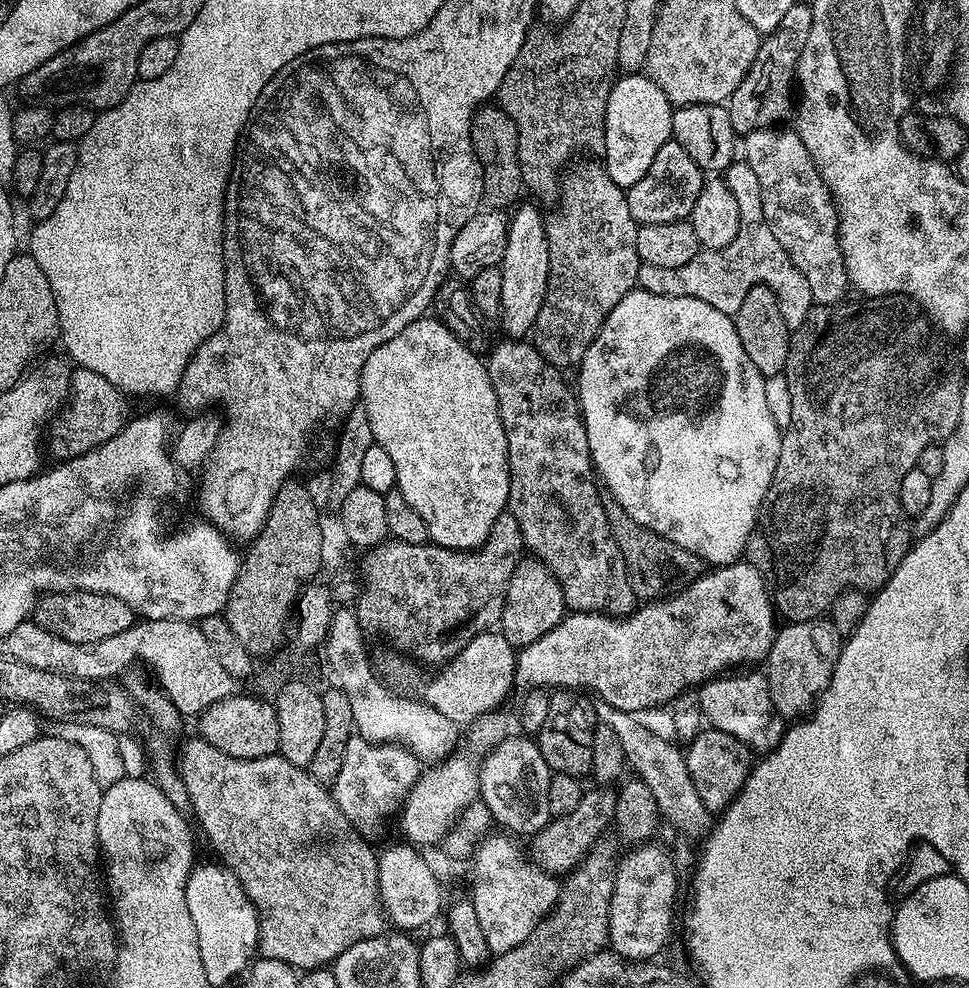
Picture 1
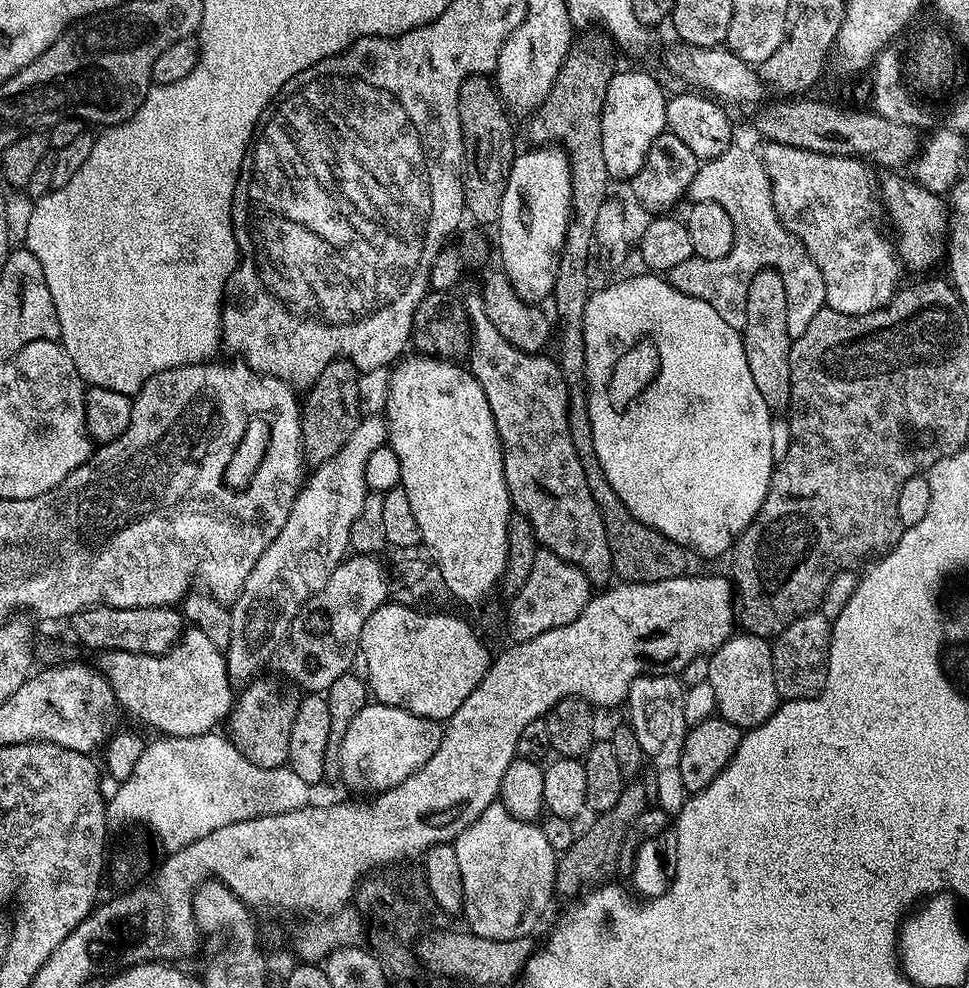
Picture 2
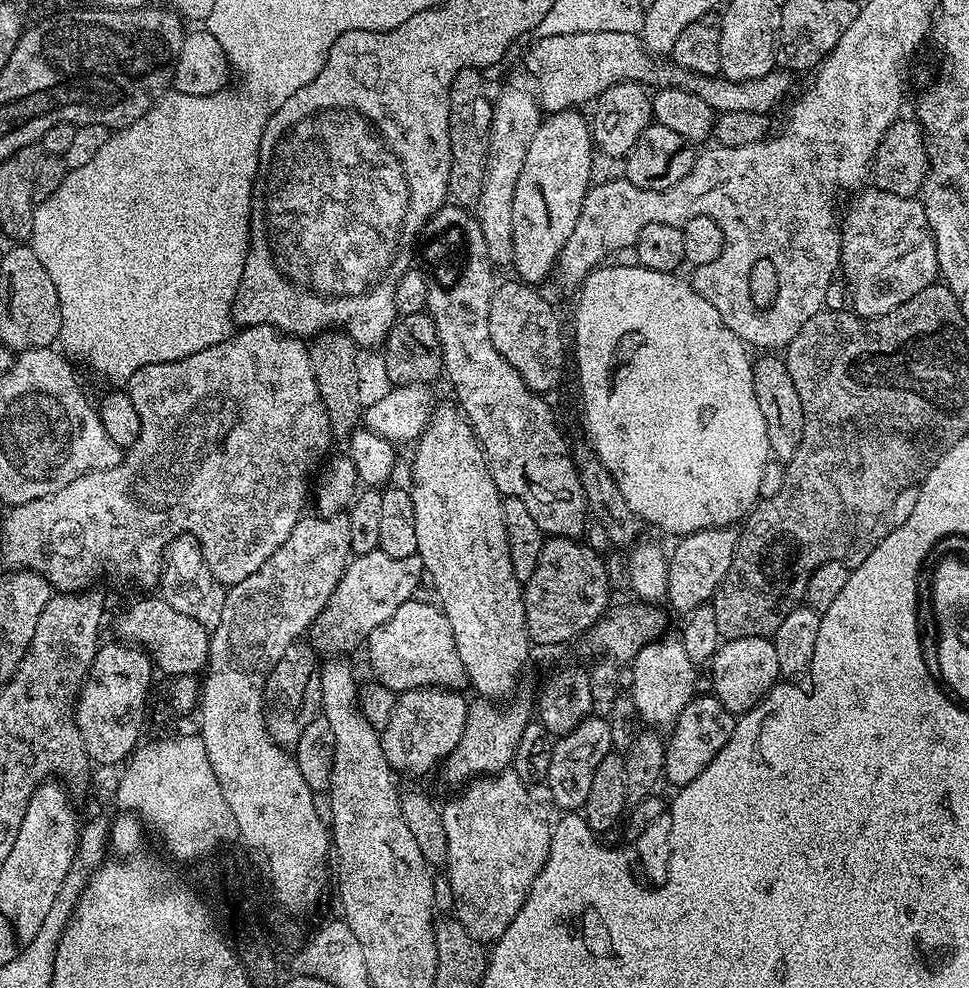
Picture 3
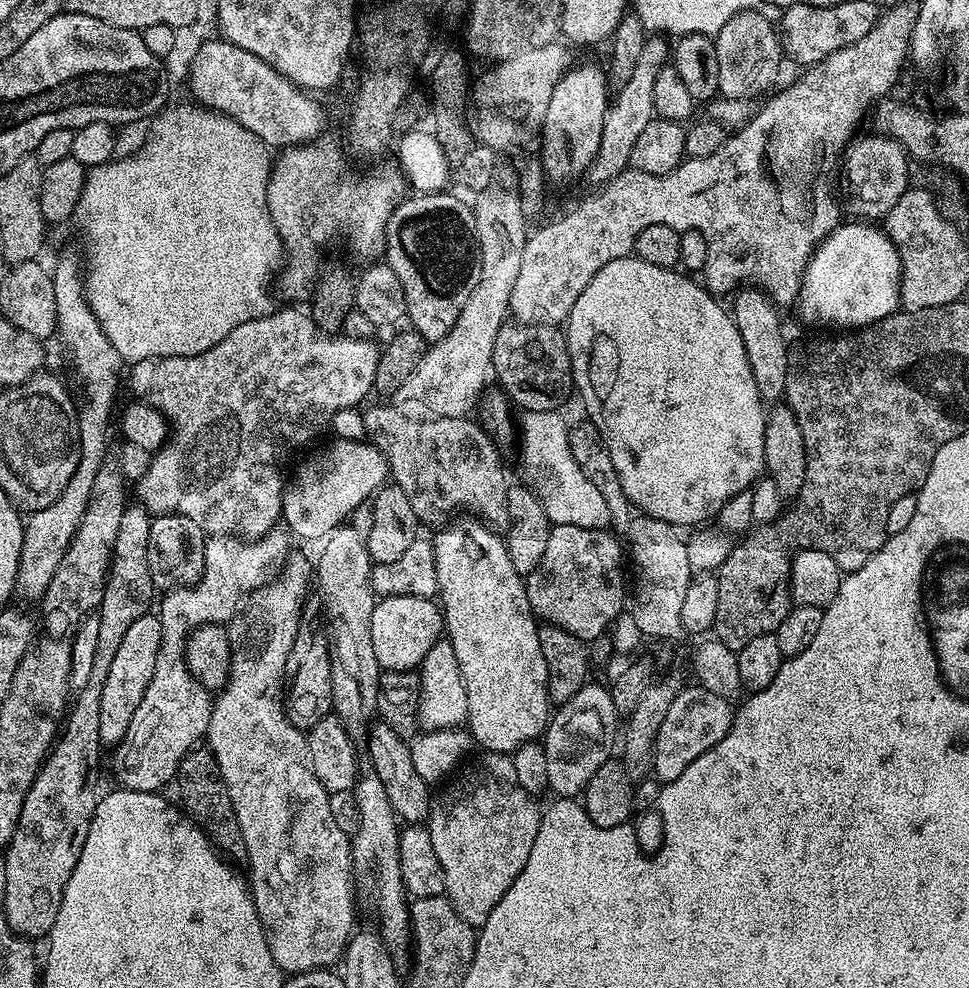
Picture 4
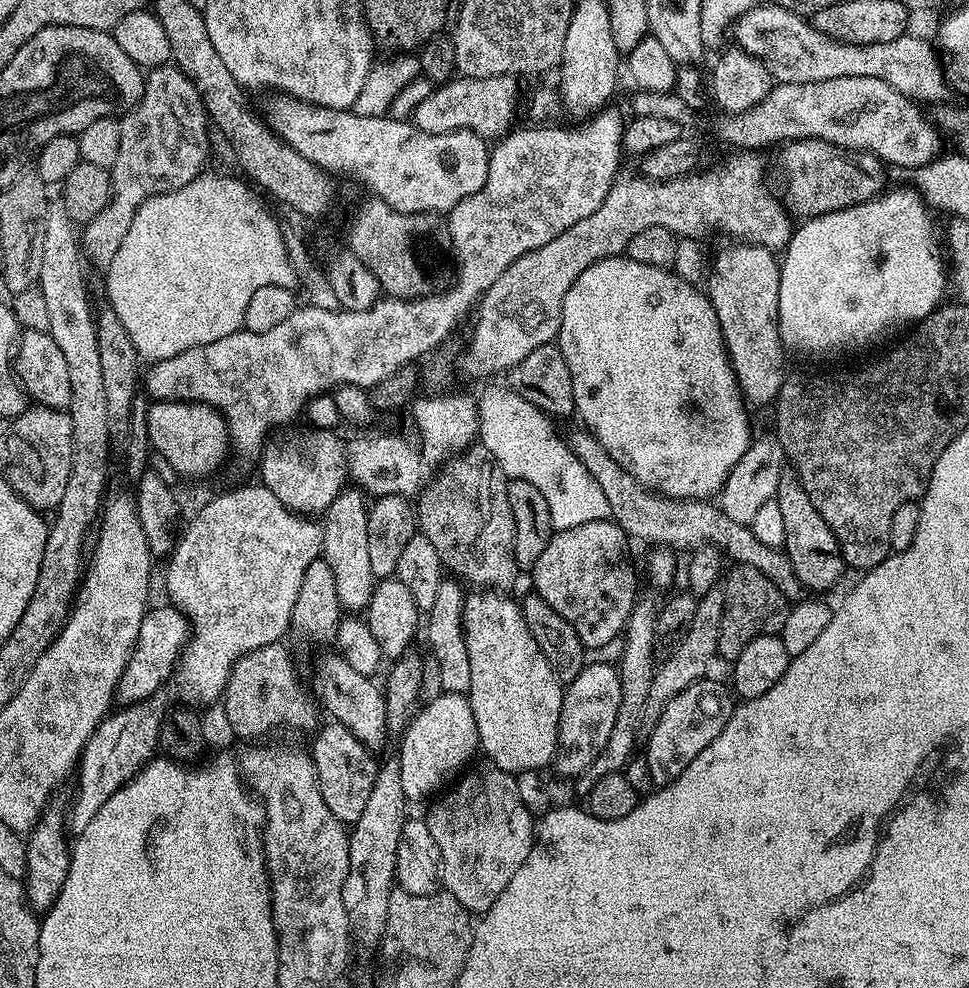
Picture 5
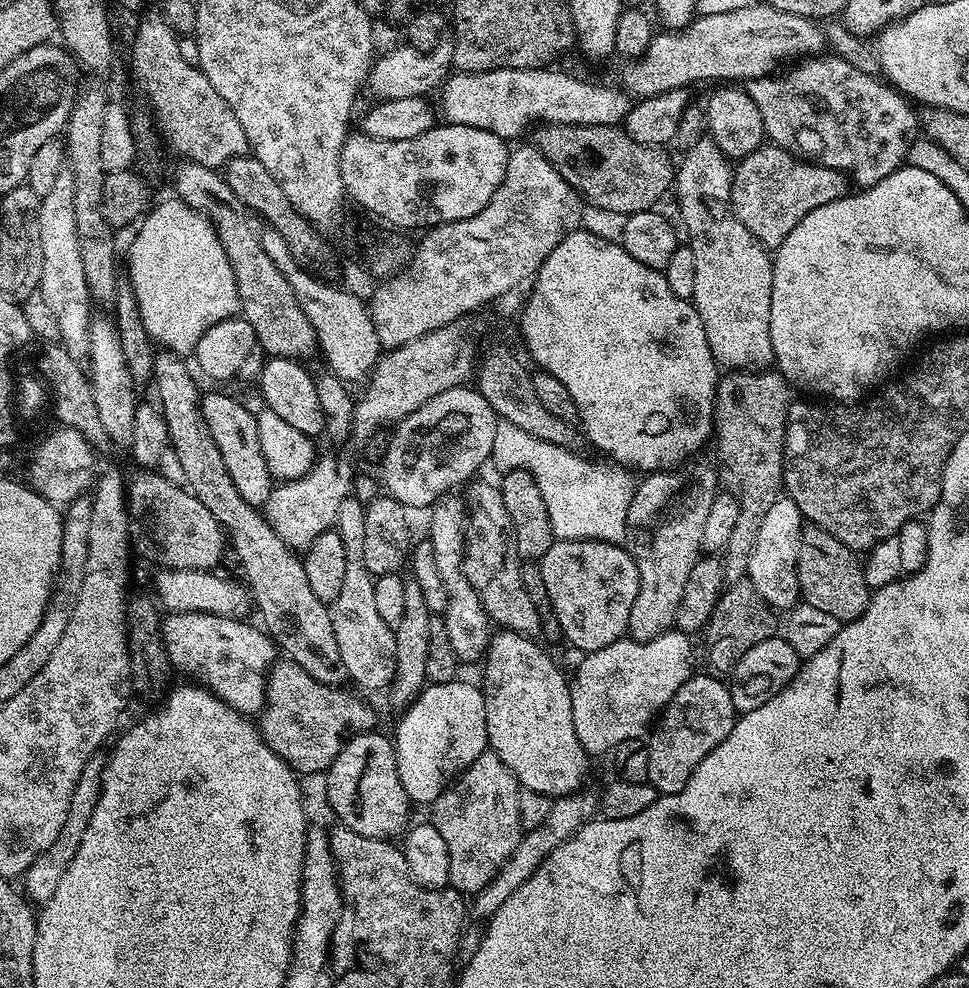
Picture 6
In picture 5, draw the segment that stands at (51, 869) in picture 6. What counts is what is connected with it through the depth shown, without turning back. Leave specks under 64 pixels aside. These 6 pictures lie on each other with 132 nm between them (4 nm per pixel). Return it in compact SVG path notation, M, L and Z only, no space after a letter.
M157 694L140 704L129 704L113 711L101 720L94 734L90 734L80 755L78 775L75 777L76 797L72 800L72 809L66 812L66 828L73 837L80 836L82 830L94 822L94 814L106 806L108 799L157 755L160 723L166 711L162 697Z

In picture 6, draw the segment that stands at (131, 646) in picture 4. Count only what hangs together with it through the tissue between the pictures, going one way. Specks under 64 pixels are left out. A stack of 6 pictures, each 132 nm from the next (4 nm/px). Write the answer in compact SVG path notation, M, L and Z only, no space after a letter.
M174 612L162 620L164 649L171 667L189 672L224 704L249 718L257 717L268 699L268 672L278 659L275 640L255 623L205 612Z

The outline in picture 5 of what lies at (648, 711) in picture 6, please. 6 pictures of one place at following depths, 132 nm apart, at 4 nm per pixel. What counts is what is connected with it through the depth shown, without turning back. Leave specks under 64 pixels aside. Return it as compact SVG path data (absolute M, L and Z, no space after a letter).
M589 663L564 689L562 714L560 715L560 746L556 753L554 768L564 776L581 776L602 754L610 730L614 730L614 718L618 718L618 708L622 702L620 673L608 664Z

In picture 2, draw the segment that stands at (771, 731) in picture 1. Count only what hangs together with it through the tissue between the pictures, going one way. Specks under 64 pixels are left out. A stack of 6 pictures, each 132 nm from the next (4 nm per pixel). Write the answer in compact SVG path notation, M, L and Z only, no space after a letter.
M734 634L712 653L707 687L712 688L712 696L716 699L715 711L721 720L730 722L741 730L757 728L769 720L782 704L774 678L772 644L763 636Z

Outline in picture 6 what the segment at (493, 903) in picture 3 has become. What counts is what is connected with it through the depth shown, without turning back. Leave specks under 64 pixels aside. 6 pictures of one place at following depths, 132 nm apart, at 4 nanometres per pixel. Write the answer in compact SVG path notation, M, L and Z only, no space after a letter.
M487 750L450 783L430 805L430 822L442 834L449 855L448 883L461 894L483 890L514 854L522 835L518 798L522 789L511 770Z

